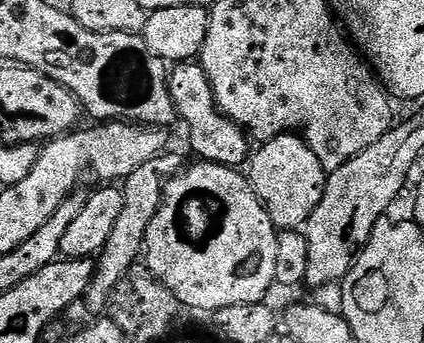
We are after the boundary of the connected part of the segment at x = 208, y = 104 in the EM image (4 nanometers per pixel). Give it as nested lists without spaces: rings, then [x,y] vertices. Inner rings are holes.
[[[198,61],[178,63],[167,79],[169,92],[173,96],[175,112],[180,123],[187,125],[187,138],[196,159],[222,166],[243,168],[248,165],[253,153],[253,142],[247,131],[233,120],[229,120],[215,103],[215,93]]]

